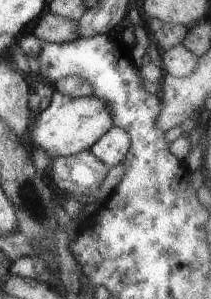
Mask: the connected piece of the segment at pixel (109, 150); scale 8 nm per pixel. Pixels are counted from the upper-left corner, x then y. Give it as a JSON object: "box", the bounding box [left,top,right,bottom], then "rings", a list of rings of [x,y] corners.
{"box":[89,127,130,166],"rings":[[[111,127],[89,150],[105,164],[113,166],[126,157],[130,147],[129,133],[121,127]]]}

